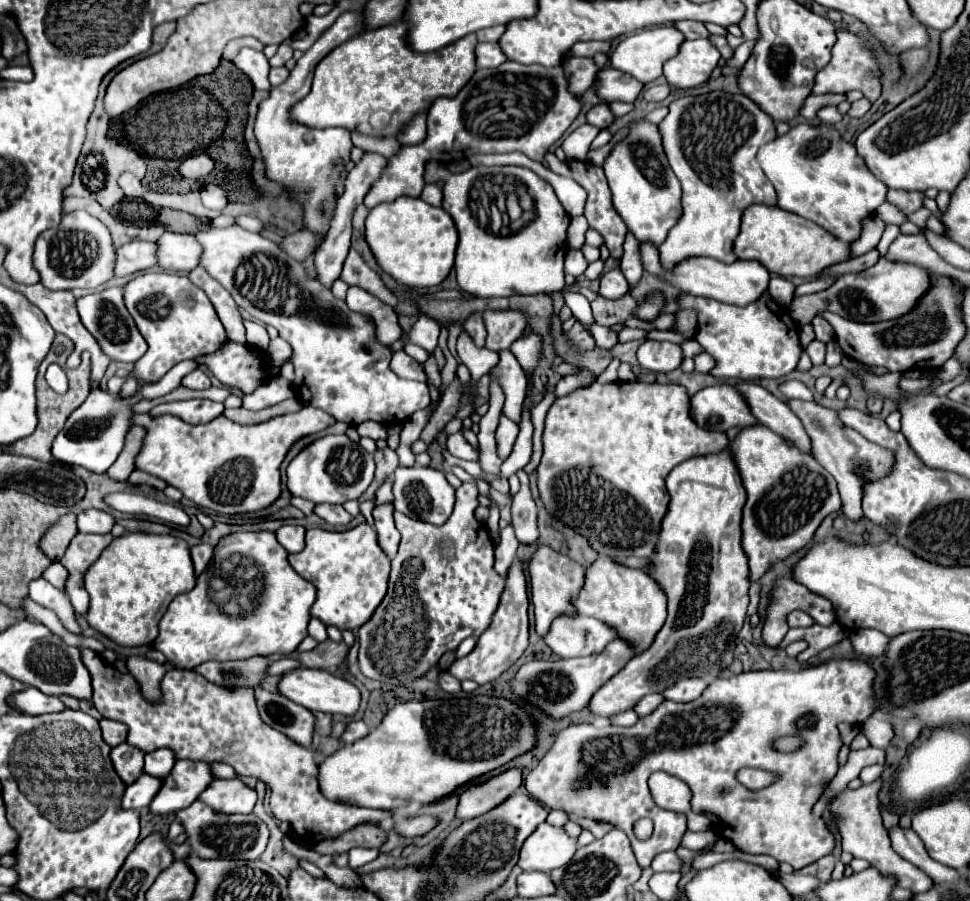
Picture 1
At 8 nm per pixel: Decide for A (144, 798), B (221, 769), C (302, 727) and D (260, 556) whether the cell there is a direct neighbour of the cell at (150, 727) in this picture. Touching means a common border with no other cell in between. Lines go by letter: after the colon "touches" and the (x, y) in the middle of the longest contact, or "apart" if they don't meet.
A: apart
B: touches (227, 764)
C: touches (275, 728)
D: touches (180, 668)

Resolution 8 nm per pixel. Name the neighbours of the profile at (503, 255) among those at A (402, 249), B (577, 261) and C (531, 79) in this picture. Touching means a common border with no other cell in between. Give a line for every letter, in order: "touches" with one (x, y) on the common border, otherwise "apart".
A: touches (456, 231)
B: touches (563, 261)
C: touches (424, 167)

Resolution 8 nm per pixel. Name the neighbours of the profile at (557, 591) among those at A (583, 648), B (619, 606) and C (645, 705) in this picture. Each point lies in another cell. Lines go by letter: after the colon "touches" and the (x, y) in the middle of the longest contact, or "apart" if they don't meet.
A: touches (556, 619)
B: touches (580, 592)
C: apart

